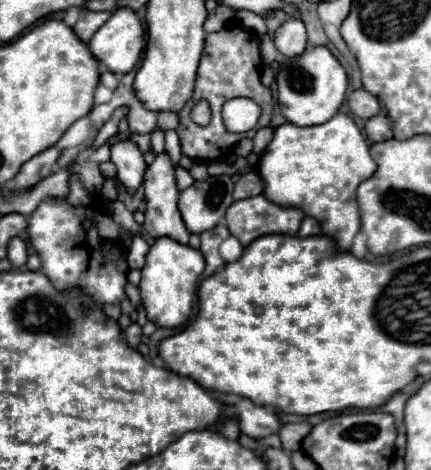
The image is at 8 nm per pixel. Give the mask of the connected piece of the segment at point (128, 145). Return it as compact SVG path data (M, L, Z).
M126 139L112 147L110 161L116 165L116 181L118 185L128 193L134 195L138 187L144 181L144 173L148 171L148 165L144 161L144 155L138 147L138 143Z

